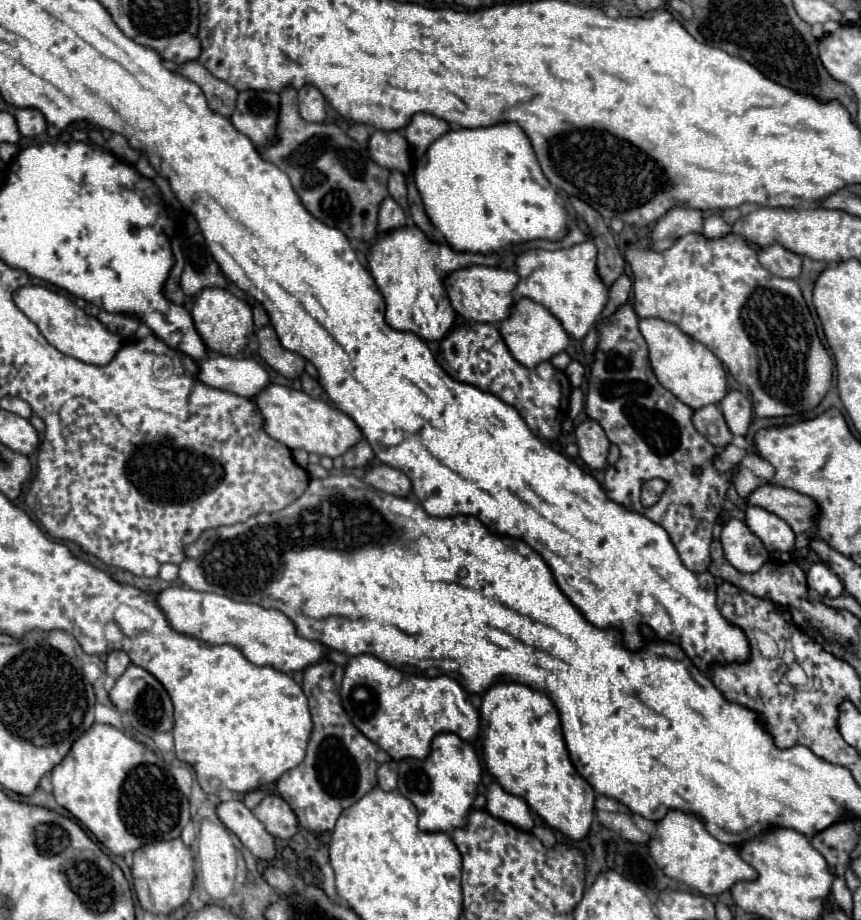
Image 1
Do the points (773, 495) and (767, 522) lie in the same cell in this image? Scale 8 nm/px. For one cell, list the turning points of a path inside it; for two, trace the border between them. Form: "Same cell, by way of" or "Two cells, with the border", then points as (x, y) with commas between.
Two cells, with the border (748, 506), (766, 509), (766, 511), (774, 513), (774, 515), (783, 519), (792, 527), (794, 533), (796, 533), (796, 546), (794, 552), (791, 552)

